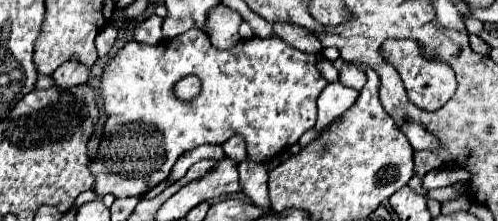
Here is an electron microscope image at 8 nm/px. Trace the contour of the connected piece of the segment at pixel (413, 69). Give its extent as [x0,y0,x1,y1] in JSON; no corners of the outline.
[383,39,457,111]

